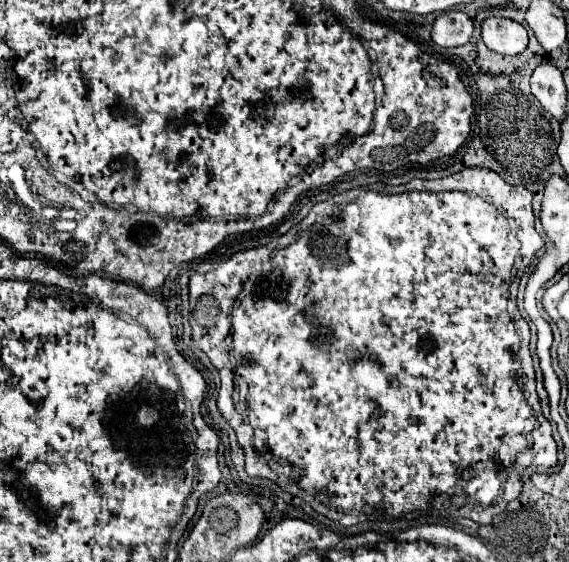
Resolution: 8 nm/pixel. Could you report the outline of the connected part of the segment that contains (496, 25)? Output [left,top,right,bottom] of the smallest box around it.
[482,16,528,56]

